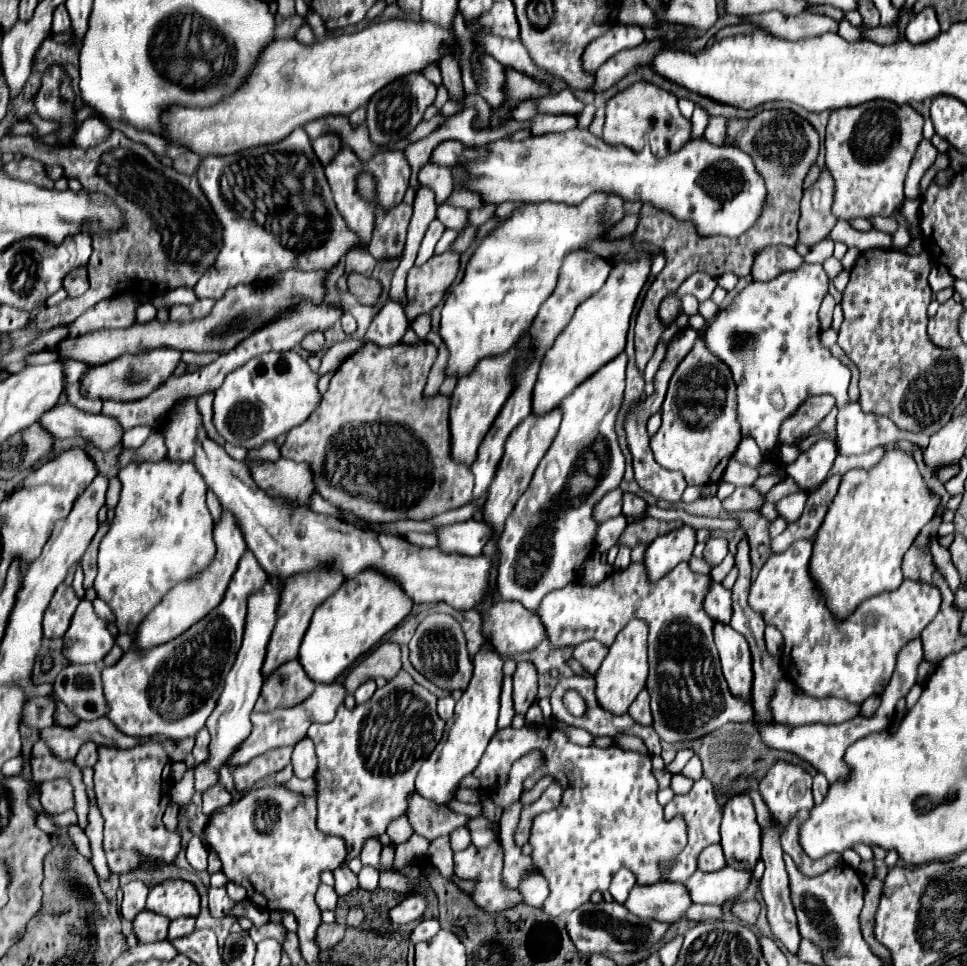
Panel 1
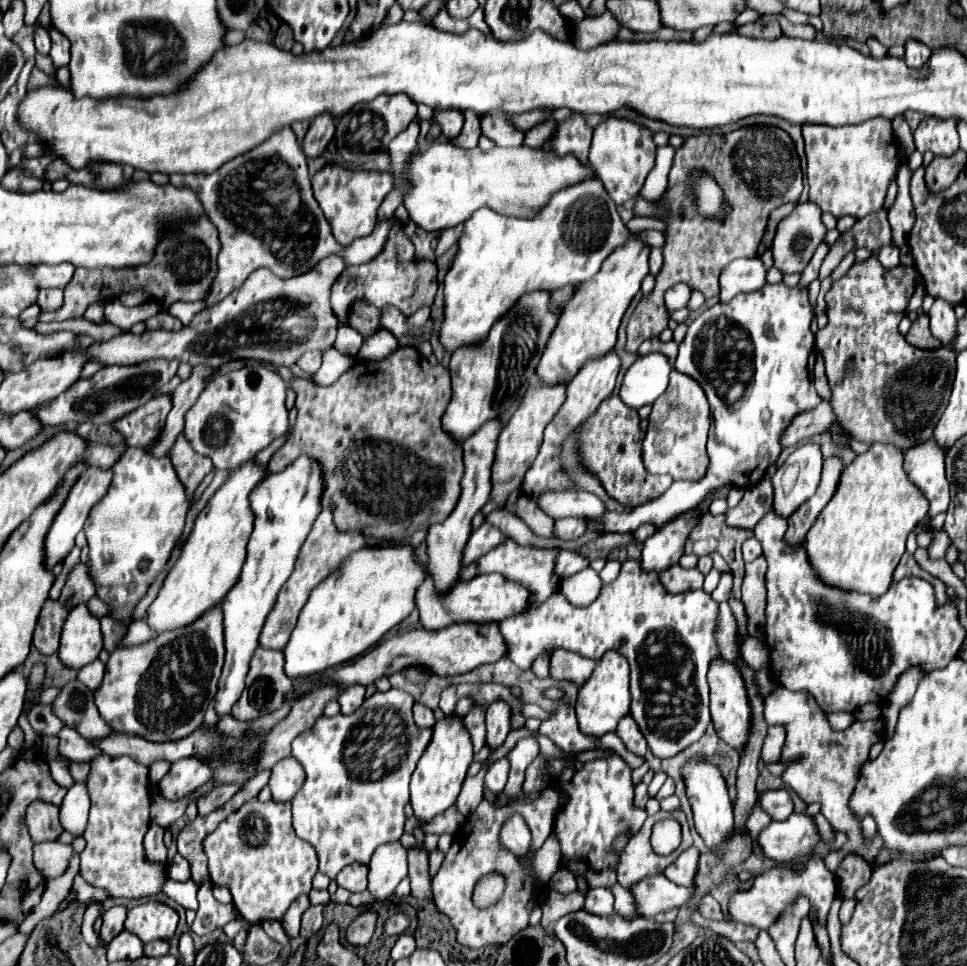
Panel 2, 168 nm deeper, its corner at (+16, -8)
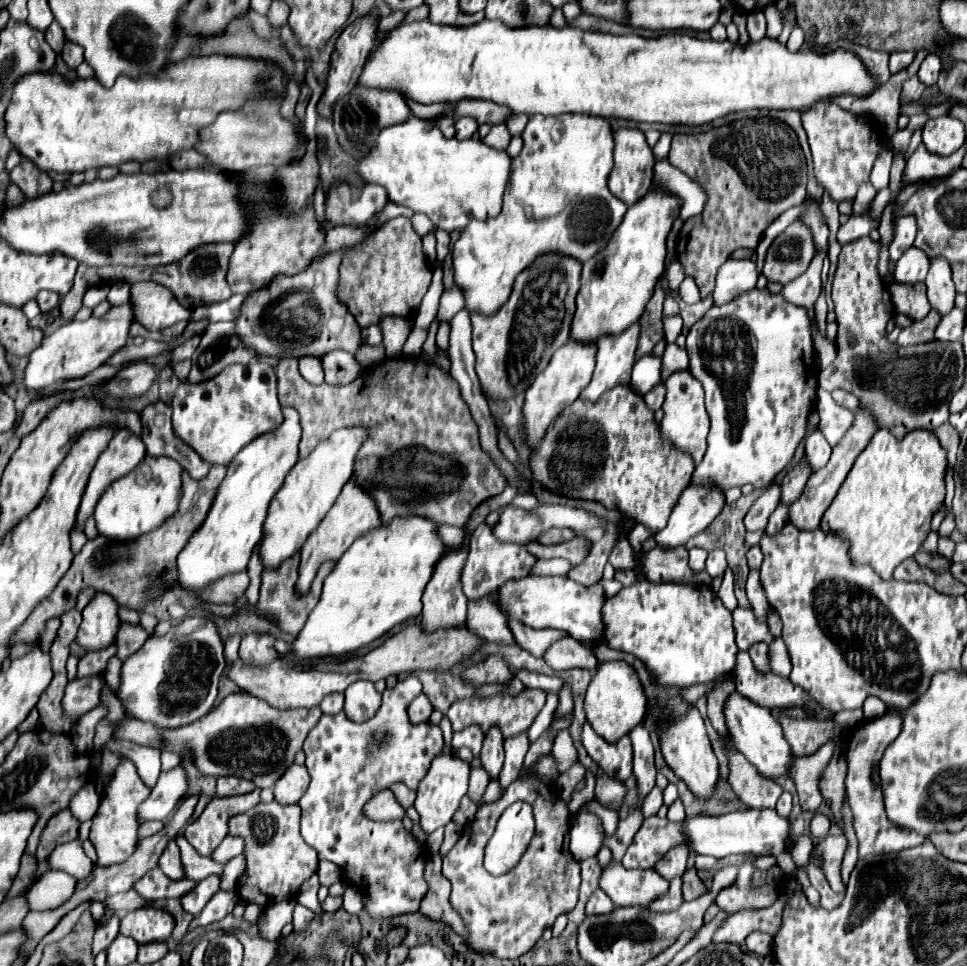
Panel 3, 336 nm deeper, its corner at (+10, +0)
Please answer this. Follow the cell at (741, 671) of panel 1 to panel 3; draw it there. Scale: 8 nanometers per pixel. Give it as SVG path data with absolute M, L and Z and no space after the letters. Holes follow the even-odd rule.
M734 692L730 696L730 700L726 702L724 714L726 714L726 724L728 724L728 730L732 736L732 744L736 746L738 752L742 752L756 766L760 776L770 778L770 780L788 778L794 752L792 752L790 744L786 742L782 728L776 722L776 718L772 716L772 712L768 708L760 708L760 706L752 704L750 700L746 700Z

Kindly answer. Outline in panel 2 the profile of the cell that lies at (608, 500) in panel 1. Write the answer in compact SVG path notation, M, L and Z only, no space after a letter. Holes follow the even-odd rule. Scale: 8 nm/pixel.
M570 516L570 518L556 520L554 532L558 534L560 540L574 540L574 538L580 538L586 532L586 528L588 528L588 520L586 518Z

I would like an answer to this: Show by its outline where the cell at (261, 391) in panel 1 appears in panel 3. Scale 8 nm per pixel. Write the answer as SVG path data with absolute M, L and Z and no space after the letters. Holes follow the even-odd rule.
M254 358L248 364L232 364L218 376L198 384L182 382L172 398L172 426L206 464L228 466L230 460L254 438L282 424L282 408L276 394L276 374L266 362Z

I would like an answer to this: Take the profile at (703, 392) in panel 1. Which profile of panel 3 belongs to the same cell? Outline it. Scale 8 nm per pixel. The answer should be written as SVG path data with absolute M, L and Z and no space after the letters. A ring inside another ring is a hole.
M688 370L682 372L674 372L668 380L666 380L666 400L662 404L664 410L664 418L662 418L662 436L668 440L672 440L678 448L686 450L696 464L700 464L704 452L706 452L706 436L710 430L710 420L704 408L704 392L702 392L702 384L690 376Z

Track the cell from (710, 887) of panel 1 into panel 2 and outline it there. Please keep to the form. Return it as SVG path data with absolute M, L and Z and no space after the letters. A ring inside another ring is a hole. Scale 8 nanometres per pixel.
M656 874L632 886L632 894L636 898L640 916L654 918L660 912L668 912L672 908L684 906L688 900L694 898L696 888L694 886L684 888L684 886L672 884L672 880L666 880L666 876Z

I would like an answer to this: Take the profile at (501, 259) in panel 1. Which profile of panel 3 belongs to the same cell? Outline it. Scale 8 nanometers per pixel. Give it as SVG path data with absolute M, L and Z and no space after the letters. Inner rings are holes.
M584 114L532 116L522 132L522 140L522 152L512 158L502 212L496 218L472 220L454 244L454 280L464 290L466 308L470 312L494 314L506 296L510 296L518 272L544 252L560 252L586 262L606 246L606 238L610 238L610 234L618 228L628 210L626 204L612 196L606 184L614 150L612 126L608 120Z

